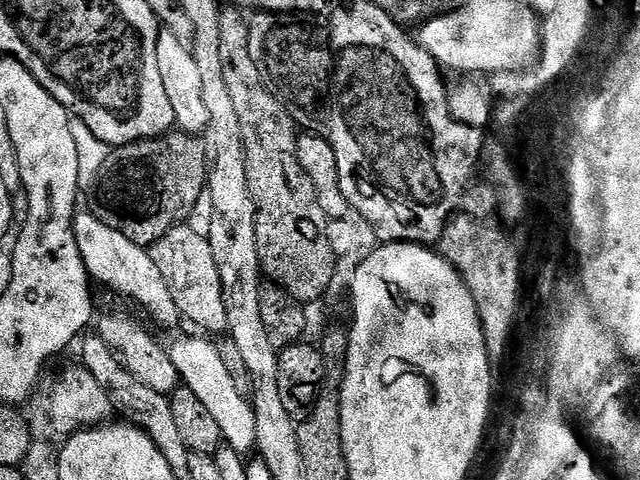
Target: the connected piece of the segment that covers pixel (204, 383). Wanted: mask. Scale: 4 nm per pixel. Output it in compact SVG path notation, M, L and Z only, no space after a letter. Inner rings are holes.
M182 334L174 343L169 343L168 351L172 364L176 364L179 379L200 400L212 420L216 420L219 435L224 439L225 445L231 450L247 452L255 447L256 422L251 403L238 391L239 383L230 375L228 368L224 368L224 360L220 360L220 352L217 345L206 338L197 338L194 334ZM226 437L226 438L225 438Z

